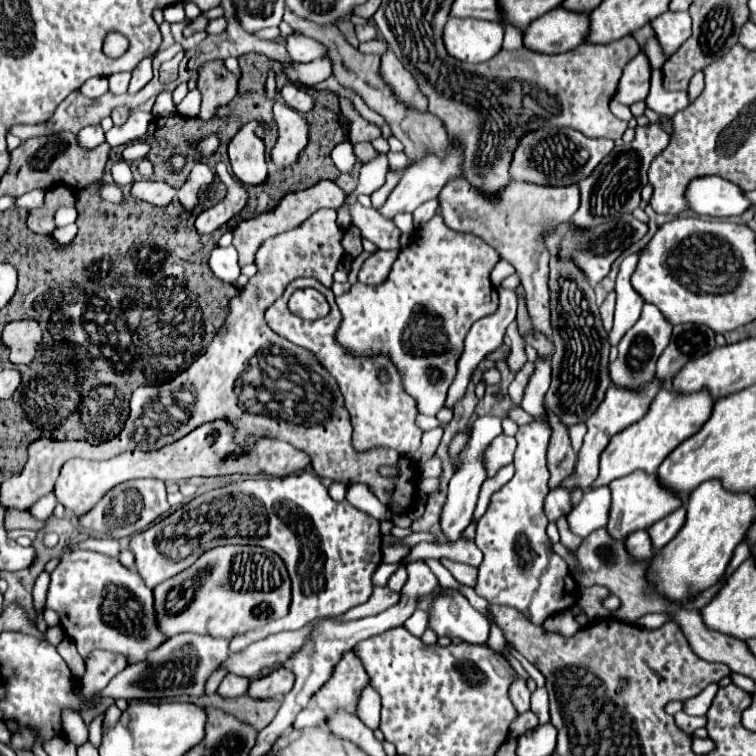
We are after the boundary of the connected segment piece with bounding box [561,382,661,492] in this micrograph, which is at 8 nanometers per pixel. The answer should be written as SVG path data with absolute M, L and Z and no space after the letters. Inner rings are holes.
M657 382L649 384L649 396L633 396L633 392L621 392L619 388L613 388L613 386L609 388L609 392L607 392L605 400L601 402L601 406L597 408L597 412L585 422L587 434L585 434L583 446L581 446L581 450L579 450L579 454L577 454L575 470L573 470L573 474L571 474L569 478L565 478L565 482L561 484L565 490L569 490L569 492L573 492L573 490L583 490L583 492L585 492L585 490L591 488L591 484L597 480L597 474L599 474L599 456L601 456L601 452L607 448L609 440L611 440L617 432L621 432L621 430L625 430L627 426L631 426L631 424L635 424L637 420L641 420L659 390L661 390L661 386L659 386Z

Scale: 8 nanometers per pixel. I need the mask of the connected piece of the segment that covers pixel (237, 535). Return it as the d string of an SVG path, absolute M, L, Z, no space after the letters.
M299 472L285 478L265 478L265 480L243 480L233 482L229 486L211 490L207 494L197 496L189 504L181 506L167 518L155 522L151 528L139 532L131 538L131 552L135 554L135 566L141 578L149 588L155 588L157 584L173 578L175 574L189 568L205 550L225 544L253 544L263 546L275 554L281 556L281 560L287 566L287 572L291 576L291 606L287 616L273 620L265 624L263 628L249 630L245 634L239 634L231 640L231 652L245 650L251 642L267 638L271 634L277 634L281 630L299 630L305 624L325 618L325 616L341 616L347 610L365 604L369 600L373 584L371 576L381 564L381 530L379 520L357 512L349 502L335 502L327 488L319 482L317 476L311 472Z

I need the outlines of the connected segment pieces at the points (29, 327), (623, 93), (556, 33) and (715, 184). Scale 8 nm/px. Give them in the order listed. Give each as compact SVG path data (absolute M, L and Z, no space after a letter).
M35 320L10 322L2 334L3 343L9 348L13 364L29 364L41 344L41 328Z
M643 52L633 56L623 68L621 82L614 98L622 104L631 106L646 99L651 80L651 66Z
M559 6L525 28L523 46L545 54L569 52L585 42L589 36L589 24L589 14L571 12Z
M705 176L703 180L689 184L687 200L691 212L713 218L741 216L747 208L751 208L745 192L737 184L719 176Z

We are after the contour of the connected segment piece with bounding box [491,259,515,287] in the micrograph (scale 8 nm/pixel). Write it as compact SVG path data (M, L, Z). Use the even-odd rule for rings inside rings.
M501 259L499 264L495 266L495 270L491 272L491 282L497 287L508 276L511 276L515 272L515 268L513 268L513 264L509 264L505 259Z

